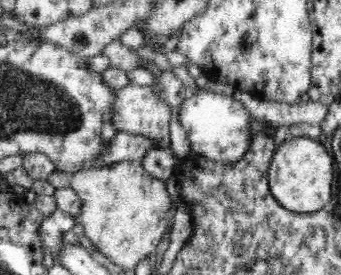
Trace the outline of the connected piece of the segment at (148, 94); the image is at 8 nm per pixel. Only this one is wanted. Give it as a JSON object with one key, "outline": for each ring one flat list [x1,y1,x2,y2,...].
{"outline":[[129,85,113,89,113,102,111,102,111,125,117,131,131,136,144,136,154,140,159,149,172,154,169,140,169,124,171,120,171,106,161,101,147,86]]}

